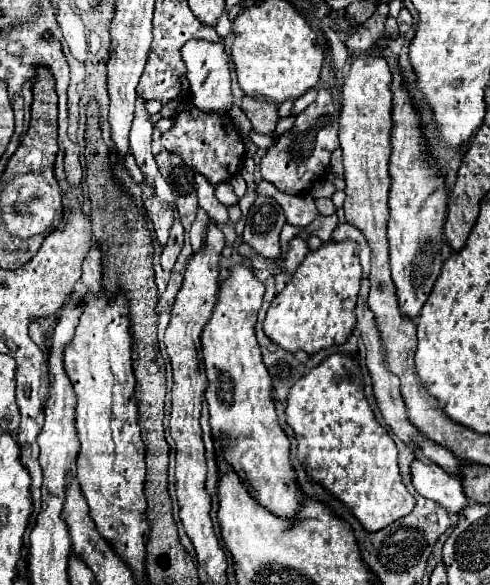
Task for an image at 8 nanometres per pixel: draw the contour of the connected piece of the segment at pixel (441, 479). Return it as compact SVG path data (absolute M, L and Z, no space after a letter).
M416 457L412 463L412 483L424 499L440 503L450 513L460 513L466 505L462 481L436 467L436 463L424 463L422 457Z

